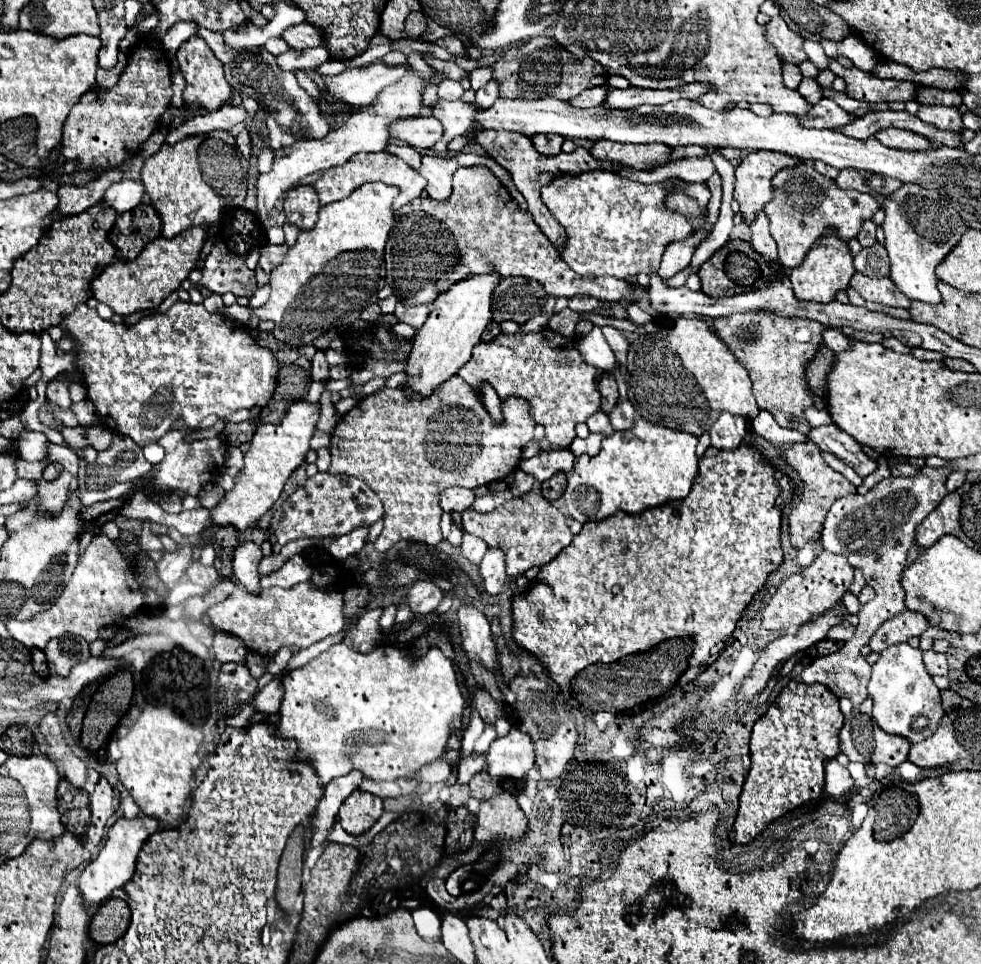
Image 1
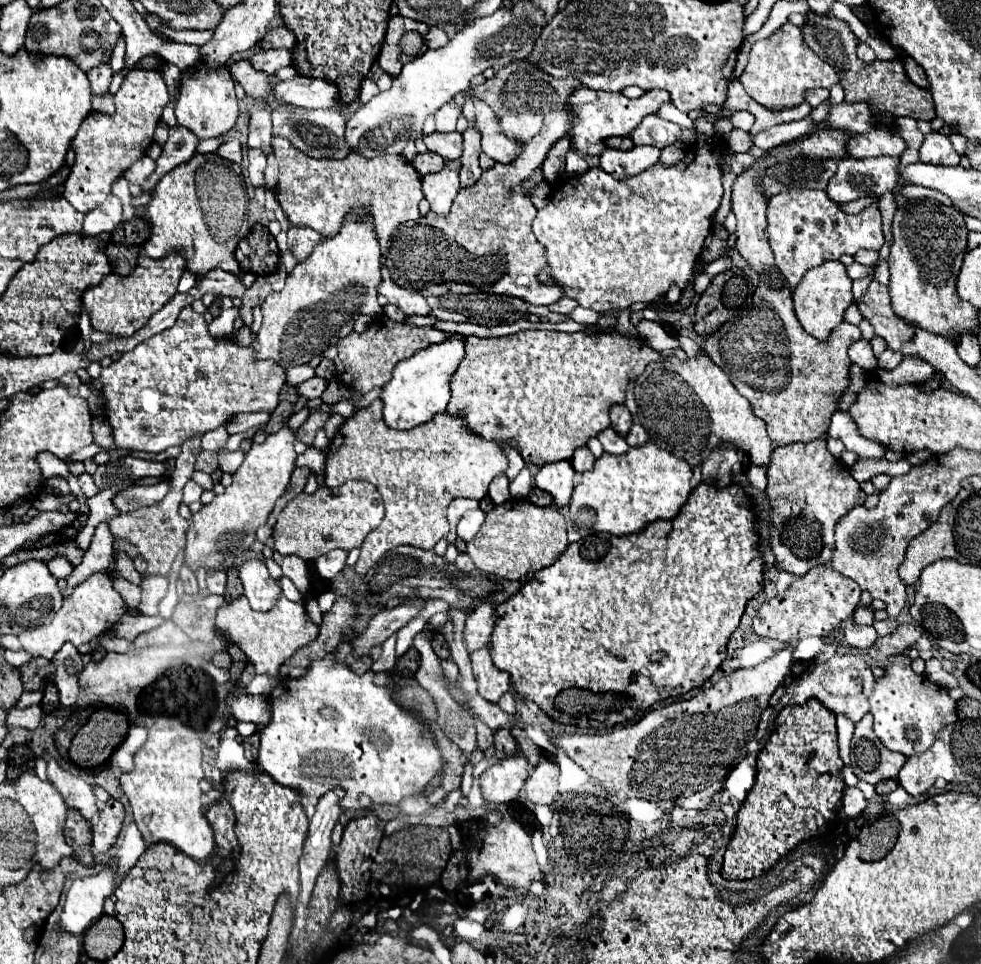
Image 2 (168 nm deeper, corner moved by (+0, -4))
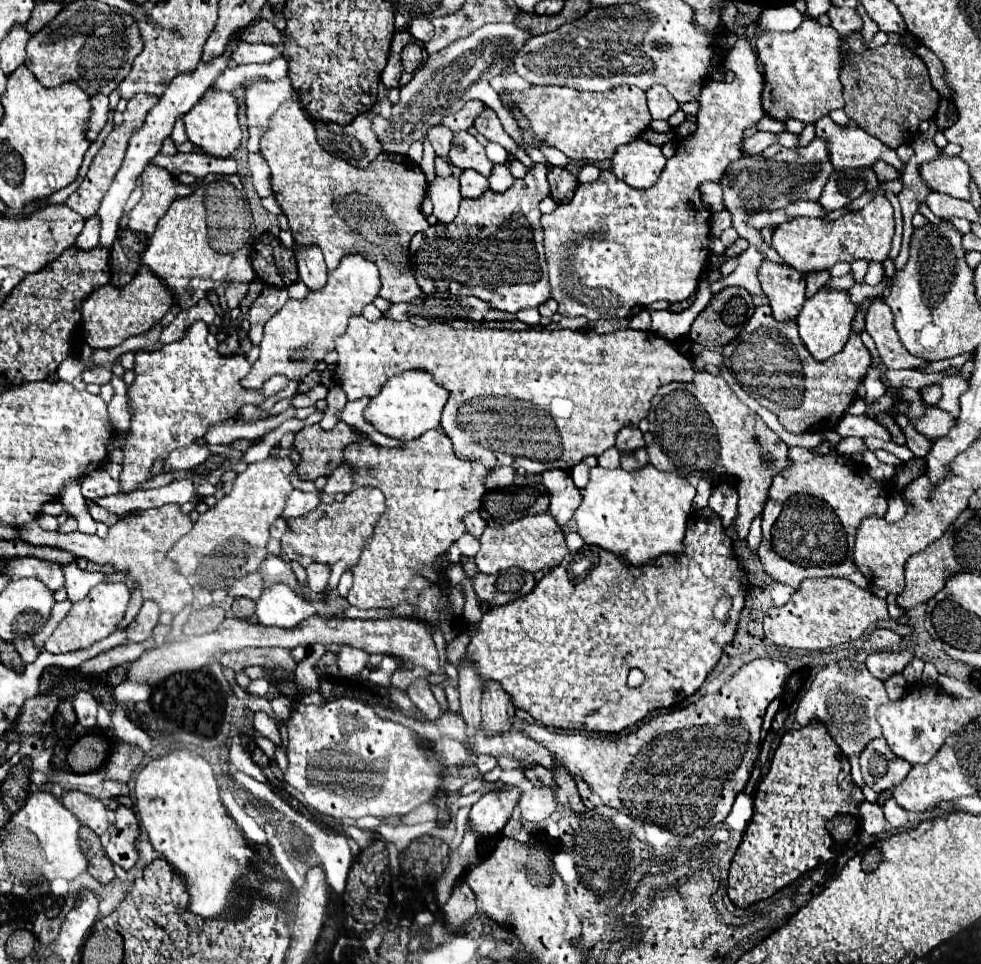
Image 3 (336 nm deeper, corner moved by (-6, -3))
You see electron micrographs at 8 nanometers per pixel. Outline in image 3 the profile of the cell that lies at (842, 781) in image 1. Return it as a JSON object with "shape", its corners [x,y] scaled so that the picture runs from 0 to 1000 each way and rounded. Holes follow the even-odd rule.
{"shape":[[[879,832],[877,834],[877,849],[879,849],[879,859],[885,865],[899,865],[903,861],[903,849],[899,844],[899,836],[893,832]]]}

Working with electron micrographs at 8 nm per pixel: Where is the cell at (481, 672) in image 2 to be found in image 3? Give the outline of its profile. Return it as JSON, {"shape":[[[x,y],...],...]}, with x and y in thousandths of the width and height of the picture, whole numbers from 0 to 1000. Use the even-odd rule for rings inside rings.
{"shape":[[[497,705],[491,716],[491,753],[497,761],[520,757],[520,747],[524,743],[524,732],[520,720],[512,716],[508,707]]]}

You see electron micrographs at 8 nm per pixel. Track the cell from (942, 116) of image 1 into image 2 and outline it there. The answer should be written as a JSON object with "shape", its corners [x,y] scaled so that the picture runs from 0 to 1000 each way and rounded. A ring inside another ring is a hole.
{"shape":[[[956,136],[944,140],[940,152],[938,152],[938,167],[948,171],[977,171],[979,161],[970,155],[970,148],[964,140],[958,140]]]}

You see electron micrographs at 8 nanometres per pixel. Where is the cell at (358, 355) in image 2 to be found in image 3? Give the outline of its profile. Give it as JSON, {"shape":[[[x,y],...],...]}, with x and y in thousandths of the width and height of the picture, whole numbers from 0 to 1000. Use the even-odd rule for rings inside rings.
{"shape":[[[365,328],[365,330],[357,332],[351,349],[343,351],[343,365],[345,365],[343,394],[351,402],[355,415],[365,415],[369,411],[377,411],[377,413],[383,411],[396,392],[410,388],[412,384],[418,384],[418,382],[436,384],[446,398],[451,398],[455,405],[459,405],[459,415],[455,417],[455,421],[451,425],[449,442],[459,452],[465,473],[475,475],[475,477],[487,477],[497,485],[506,485],[506,483],[534,485],[540,492],[552,492],[552,490],[565,488],[565,485],[581,488],[583,483],[587,483],[587,479],[591,479],[597,473],[612,473],[616,467],[626,463],[626,454],[632,448],[632,444],[636,444],[640,440],[648,442],[654,434],[661,432],[663,415],[667,413],[673,398],[681,398],[685,394],[703,396],[707,392],[707,384],[705,384],[705,378],[701,376],[701,371],[695,369],[679,351],[671,349],[665,342],[654,344],[654,342],[644,342],[644,340],[634,340],[634,342],[628,342],[622,346],[610,346],[606,342],[565,342],[565,344],[557,344],[557,342],[508,342],[508,340],[463,342],[463,340],[453,338],[453,336],[438,336],[438,338],[430,340],[430,338],[424,338],[420,334],[404,334],[404,332],[398,332],[393,328],[389,328],[383,334],[375,334],[373,330]]]}

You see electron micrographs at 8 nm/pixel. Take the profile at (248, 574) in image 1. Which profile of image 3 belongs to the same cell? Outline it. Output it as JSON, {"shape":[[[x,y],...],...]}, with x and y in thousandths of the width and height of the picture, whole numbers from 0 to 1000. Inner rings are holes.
{"shape":[[[290,604],[269,608],[265,620],[261,622],[261,637],[265,647],[283,651],[300,651],[314,639],[329,635],[331,630],[331,624],[310,624]]]}

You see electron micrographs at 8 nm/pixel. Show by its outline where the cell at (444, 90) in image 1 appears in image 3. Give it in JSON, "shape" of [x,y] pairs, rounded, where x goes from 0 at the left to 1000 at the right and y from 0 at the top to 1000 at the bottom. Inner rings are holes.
{"shape":[[[442,131],[436,135],[436,143],[440,147],[440,154],[446,162],[455,164],[457,162],[457,156],[459,156],[459,149],[461,149],[461,135],[457,135],[455,131]]]}

